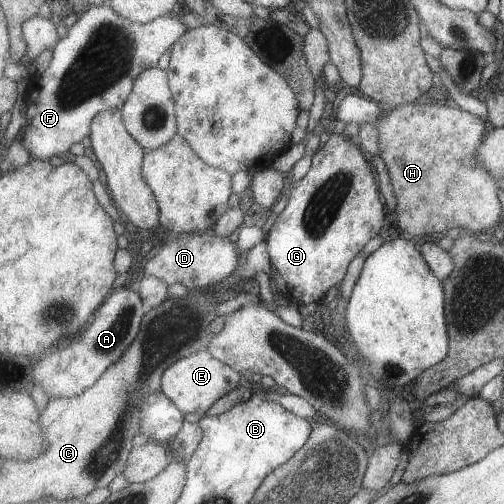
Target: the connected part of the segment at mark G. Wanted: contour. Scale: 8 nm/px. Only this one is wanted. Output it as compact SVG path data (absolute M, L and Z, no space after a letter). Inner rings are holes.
M343 134L329 135L324 147L314 154L307 174L293 185L286 207L268 232L266 244L272 266L284 279L287 297L290 297L294 307L320 303L329 288L343 282L347 268L361 254L365 244L383 228L387 210L384 200L381 200L376 172L368 157L354 138Z

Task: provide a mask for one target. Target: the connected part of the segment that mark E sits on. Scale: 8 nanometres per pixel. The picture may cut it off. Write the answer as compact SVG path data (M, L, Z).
M208 350L199 351L179 362L175 362L173 366L167 368L163 380L161 380L161 388L175 404L185 413L204 414L225 394L229 394L231 390L235 390L237 386L243 383L243 378L231 365L221 362L215 358Z

